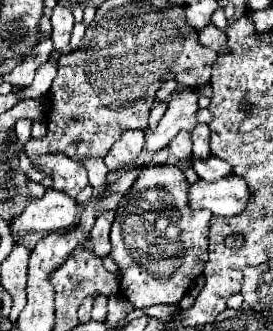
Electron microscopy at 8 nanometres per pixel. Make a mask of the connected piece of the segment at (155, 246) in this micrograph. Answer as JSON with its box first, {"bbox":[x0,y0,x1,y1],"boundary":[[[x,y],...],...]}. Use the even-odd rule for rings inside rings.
{"bbox":[111,165,213,309],"boundary":[[[143,165],[133,187],[121,197],[117,217],[111,227],[111,257],[123,269],[119,289],[131,299],[135,309],[145,309],[159,303],[177,305],[187,293],[193,279],[203,273],[209,247],[209,223],[213,213],[195,211],[187,205],[187,179],[177,165]]]}

